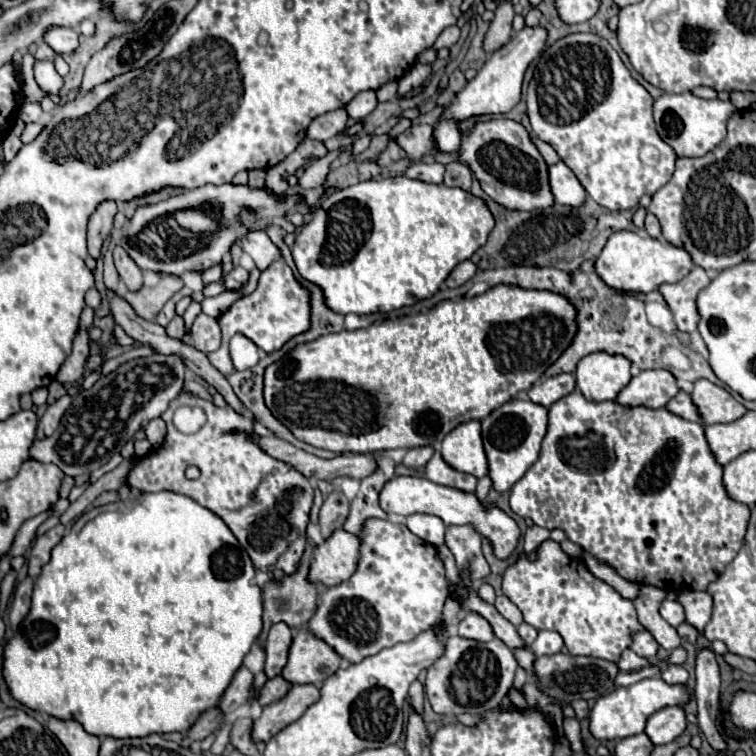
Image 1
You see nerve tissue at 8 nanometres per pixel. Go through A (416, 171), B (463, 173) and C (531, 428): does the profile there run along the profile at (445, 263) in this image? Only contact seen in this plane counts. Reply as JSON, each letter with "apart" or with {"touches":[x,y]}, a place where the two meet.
{"A":{"touches":[422,181]},"B":{"touches":[456,187]},"C":"apart"}

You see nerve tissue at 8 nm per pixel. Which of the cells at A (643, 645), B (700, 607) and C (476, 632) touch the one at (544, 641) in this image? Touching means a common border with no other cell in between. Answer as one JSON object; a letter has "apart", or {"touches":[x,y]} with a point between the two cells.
{"A":"apart","B":"apart","C":"apart"}

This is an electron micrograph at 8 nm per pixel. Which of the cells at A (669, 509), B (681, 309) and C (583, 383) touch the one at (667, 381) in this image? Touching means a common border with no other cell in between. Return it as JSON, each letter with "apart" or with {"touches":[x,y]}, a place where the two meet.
{"A":{"touches":[637,405]},"B":"apart","C":{"touches":[624,386]}}

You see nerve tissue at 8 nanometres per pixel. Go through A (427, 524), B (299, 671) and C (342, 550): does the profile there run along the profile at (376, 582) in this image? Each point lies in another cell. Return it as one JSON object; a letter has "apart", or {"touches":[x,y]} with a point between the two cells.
{"A":{"touches":[416,534]},"B":{"touches":[324,643]},"C":{"touches":[355,566]}}

